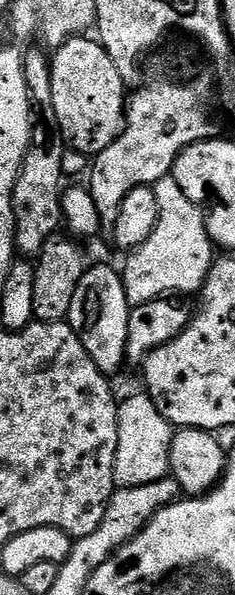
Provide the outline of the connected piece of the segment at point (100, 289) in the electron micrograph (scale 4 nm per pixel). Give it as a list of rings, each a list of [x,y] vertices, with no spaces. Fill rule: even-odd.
[[[101,263],[98,267],[90,266],[85,276],[79,281],[79,289],[75,289],[75,298],[71,301],[68,323],[71,329],[83,341],[83,349],[91,353],[91,361],[107,377],[126,366],[127,333],[129,332],[129,313],[131,304],[125,292],[125,280],[113,267]]]

